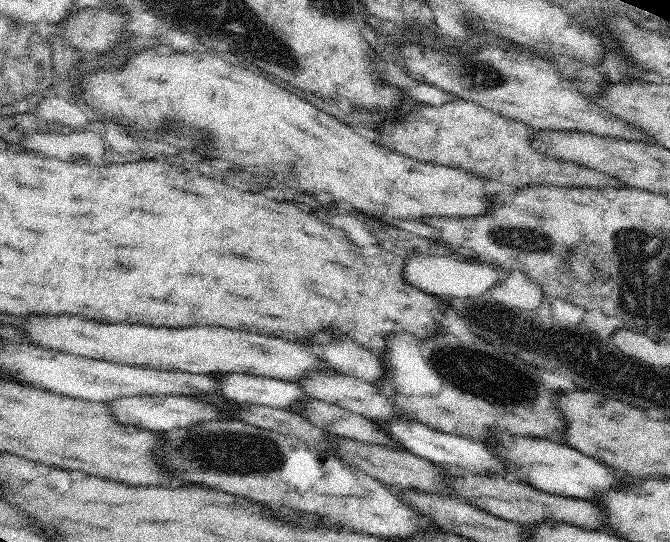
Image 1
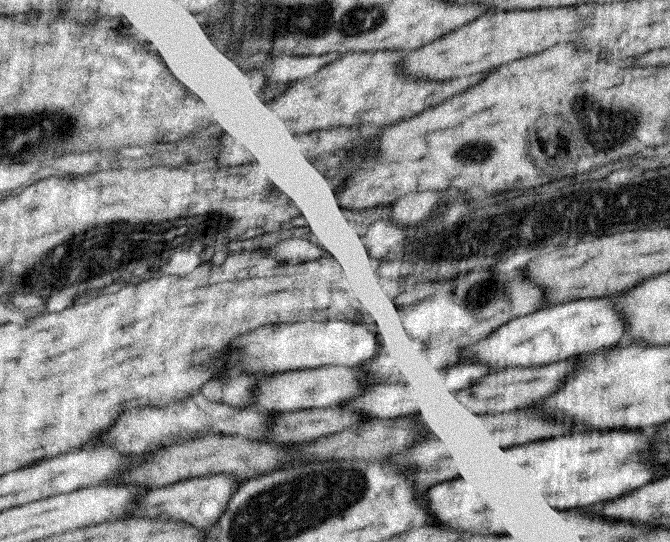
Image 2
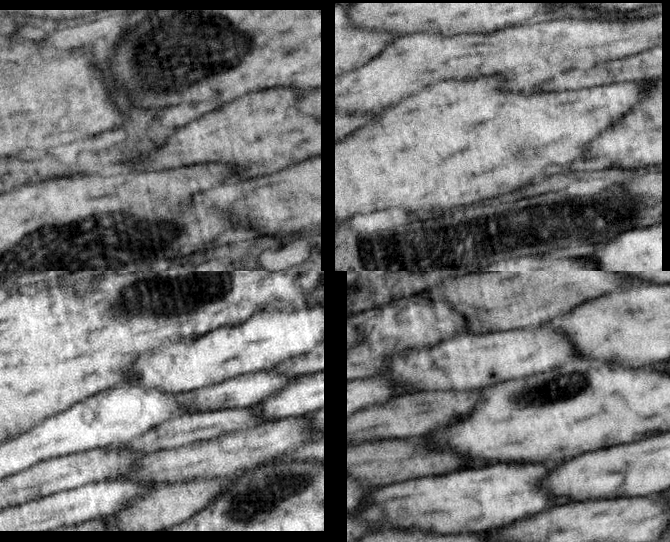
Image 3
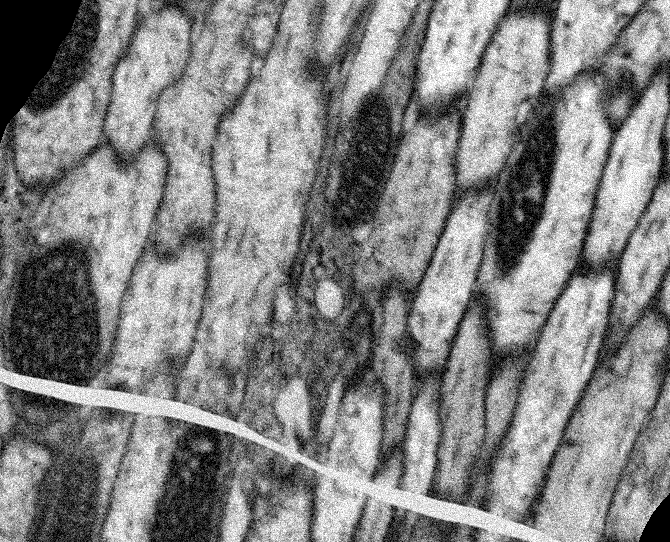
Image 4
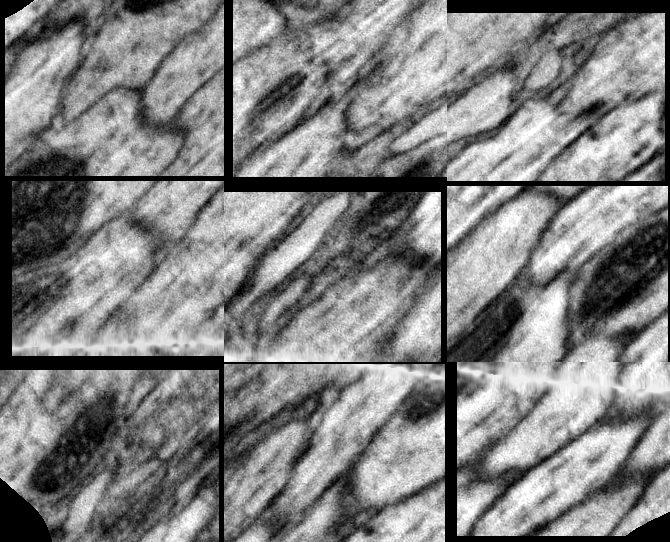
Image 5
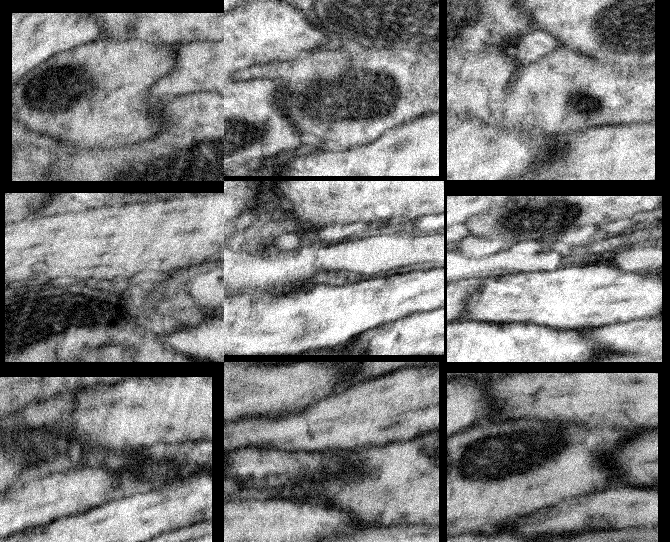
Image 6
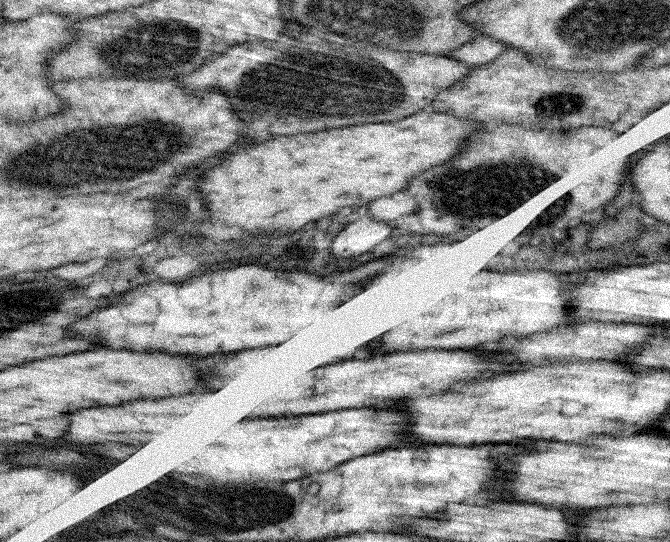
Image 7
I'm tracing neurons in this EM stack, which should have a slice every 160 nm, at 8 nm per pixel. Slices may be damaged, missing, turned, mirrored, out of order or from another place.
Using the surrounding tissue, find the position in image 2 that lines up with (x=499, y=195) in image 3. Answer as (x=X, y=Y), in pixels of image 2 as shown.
(x=517, y=186)

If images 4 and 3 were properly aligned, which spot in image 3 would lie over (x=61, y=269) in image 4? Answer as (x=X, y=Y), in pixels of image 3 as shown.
(x=177, y=43)

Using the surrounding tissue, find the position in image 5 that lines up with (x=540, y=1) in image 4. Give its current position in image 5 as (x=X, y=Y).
(x=622, y=143)

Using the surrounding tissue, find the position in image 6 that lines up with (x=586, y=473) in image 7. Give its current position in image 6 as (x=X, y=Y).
(x=583, y=470)

